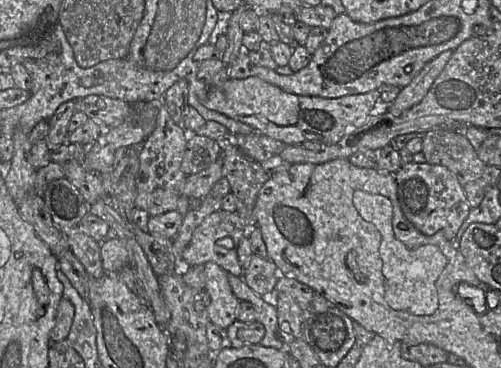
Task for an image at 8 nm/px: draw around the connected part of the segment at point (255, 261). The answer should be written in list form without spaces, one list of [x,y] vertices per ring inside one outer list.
[[[253,254],[243,269],[242,279],[252,291],[262,297],[275,288],[277,282],[275,270],[276,265],[272,260],[262,259]]]

